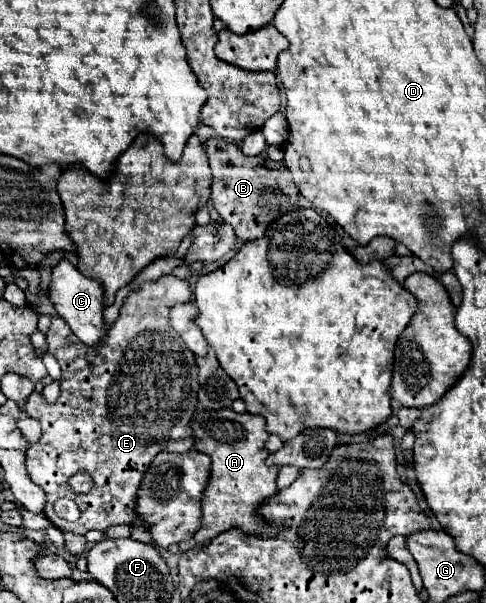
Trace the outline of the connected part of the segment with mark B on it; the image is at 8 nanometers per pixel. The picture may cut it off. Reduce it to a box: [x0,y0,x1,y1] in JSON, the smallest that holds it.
[207,140,299,240]

